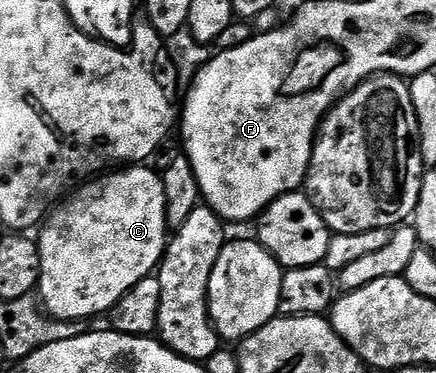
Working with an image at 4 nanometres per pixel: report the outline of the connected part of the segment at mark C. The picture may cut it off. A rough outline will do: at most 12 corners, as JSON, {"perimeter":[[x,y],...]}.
{"perimeter":[[85,182],[36,237],[36,293],[86,323],[157,270],[164,183]]}

